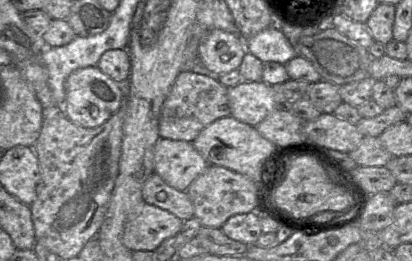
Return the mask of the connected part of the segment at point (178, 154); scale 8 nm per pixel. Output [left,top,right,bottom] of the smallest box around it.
[154,137,209,191]

